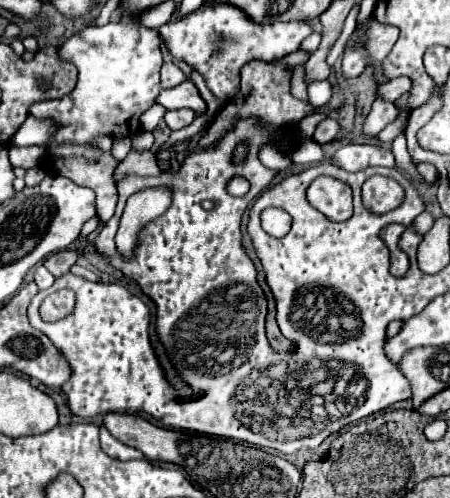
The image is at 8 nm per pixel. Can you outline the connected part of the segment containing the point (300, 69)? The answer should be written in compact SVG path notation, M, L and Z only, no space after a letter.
M296 66L294 78L292 78L292 94L298 100L306 100L308 92L306 92L306 84L304 84L304 66Z

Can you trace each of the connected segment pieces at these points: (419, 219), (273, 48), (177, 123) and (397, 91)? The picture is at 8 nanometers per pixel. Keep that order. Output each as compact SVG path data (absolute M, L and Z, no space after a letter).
M428 212L418 214L418 216L414 218L414 222L412 222L414 230L416 230L420 236L424 236L424 234L432 228L432 224L434 224L434 218L432 218L432 214L428 214Z
M206 2L198 10L166 22L158 28L160 38L164 40L168 52L190 64L198 74L204 76L206 86L212 94L224 102L230 102L238 94L240 70L250 60L280 62L284 56L296 52L306 36L312 34L312 28L306 22L274 22L274 24L256 24L246 16L242 8L236 8L228 2Z
M182 108L182 110L168 110L164 120L166 124L170 126L170 130L180 130L184 126L188 126L192 120L194 120L194 112L190 112L188 108Z
M394 78L394 80L388 80L384 84L378 86L376 94L382 98L382 100L388 100L388 102L394 102L398 100L402 94L406 94L410 90L410 80L408 78Z

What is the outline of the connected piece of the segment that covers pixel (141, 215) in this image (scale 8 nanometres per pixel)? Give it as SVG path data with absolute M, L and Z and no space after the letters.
M146 188L132 194L126 202L124 214L120 218L120 228L116 234L116 246L122 254L132 254L136 244L138 230L158 218L170 206L170 190L168 188Z

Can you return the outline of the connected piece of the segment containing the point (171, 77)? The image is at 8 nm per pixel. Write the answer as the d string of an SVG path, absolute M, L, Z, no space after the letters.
M164 64L162 72L160 72L160 80L162 80L162 88L168 90L168 88L174 88L174 86L182 84L186 80L186 76L184 76L184 72L178 66Z

